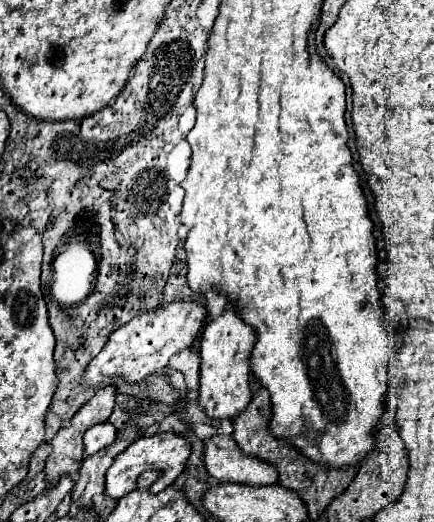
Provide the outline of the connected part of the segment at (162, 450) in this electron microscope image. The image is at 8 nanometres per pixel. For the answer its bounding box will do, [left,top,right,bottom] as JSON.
[106,433,190,501]

